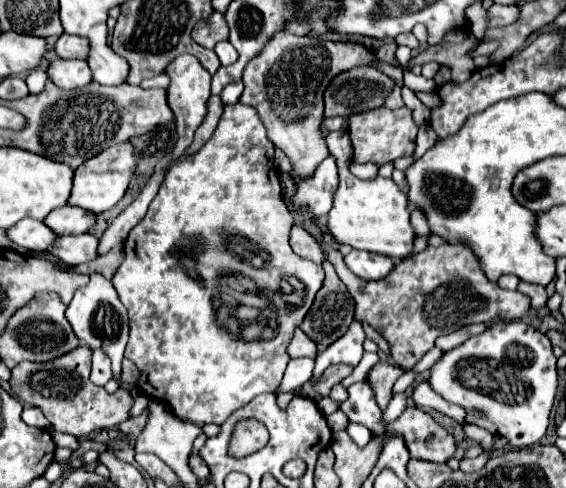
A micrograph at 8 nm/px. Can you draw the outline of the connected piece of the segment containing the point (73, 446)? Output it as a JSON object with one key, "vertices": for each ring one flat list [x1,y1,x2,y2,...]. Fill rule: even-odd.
{"vertices":[[51,427,48,429,48,431,51,432,51,436,56,447,67,448,70,449,72,452,75,452,80,448,79,440,75,436,59,432,55,433]]}

